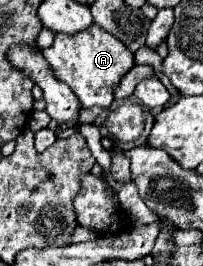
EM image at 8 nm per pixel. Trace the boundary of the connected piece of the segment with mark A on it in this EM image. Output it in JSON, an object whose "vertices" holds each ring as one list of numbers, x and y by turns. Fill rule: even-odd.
{"vertices":[[92,24,86,32,54,34,52,46,44,48,42,56,50,62,54,76,72,88,82,108,108,108,114,100,114,88,122,80,122,76,134,66,134,54,130,54,118,38,110,36,98,24]]}

